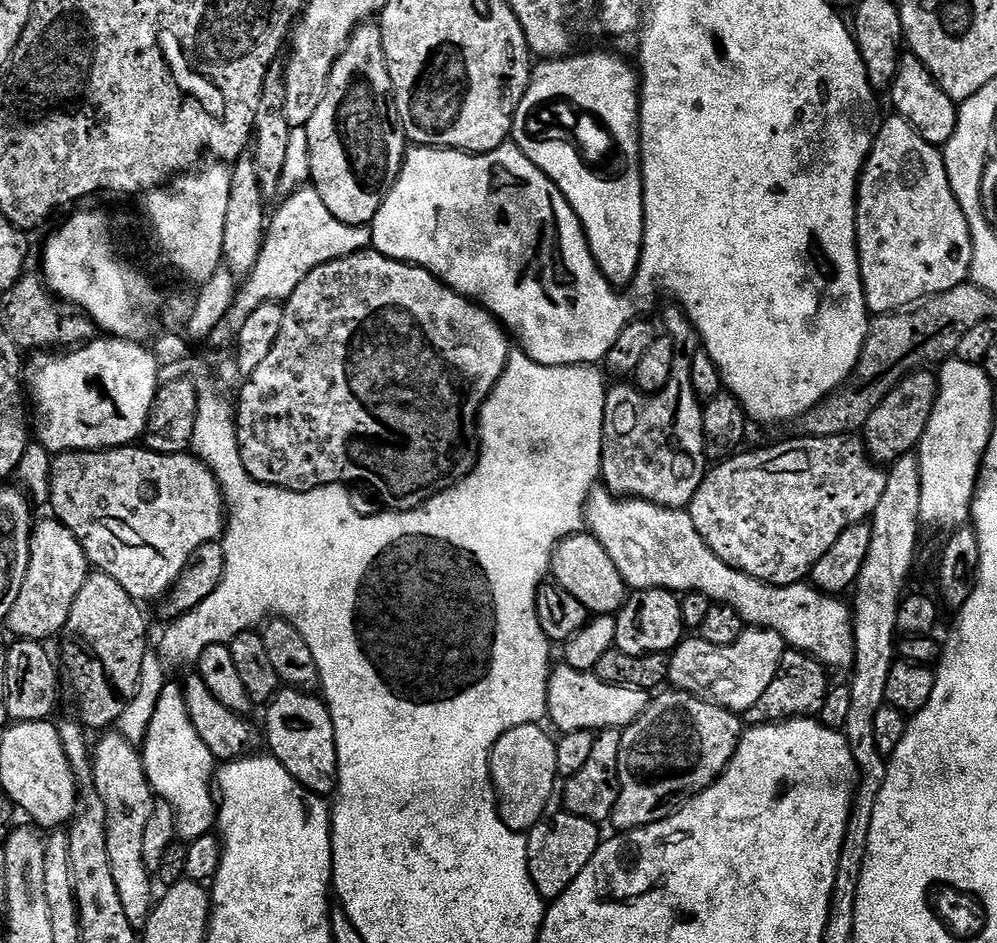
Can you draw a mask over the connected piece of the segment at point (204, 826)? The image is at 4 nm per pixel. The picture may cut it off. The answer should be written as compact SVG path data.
M165 683L158 706L154 706L154 718L150 718L150 730L142 742L142 755L148 785L176 811L179 839L191 842L211 833L218 824L218 800L214 795L214 773L218 764L206 742L198 738L198 730L194 730L188 700L179 683Z

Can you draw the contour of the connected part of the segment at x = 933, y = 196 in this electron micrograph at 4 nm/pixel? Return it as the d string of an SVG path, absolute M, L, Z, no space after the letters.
M899 114L885 119L880 125L880 130L872 142L872 152L864 164L864 171L860 174L860 183L856 190L856 249L860 255L860 273L864 297L868 303L868 311L872 314L898 312L909 306L919 305L929 296L937 296L946 290L954 290L954 286L965 283L972 270L972 235L966 214L962 206L958 206L958 198L954 198L954 190L950 186L950 178L946 174L944 153L937 145L926 142Z

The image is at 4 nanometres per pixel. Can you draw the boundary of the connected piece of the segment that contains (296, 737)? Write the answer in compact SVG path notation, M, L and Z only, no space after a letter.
M288 686L277 691L267 702L268 717L263 724L266 729L266 748L306 790L328 798L336 790L338 754L334 722L327 703L319 695L307 696L306 693L308 692Z

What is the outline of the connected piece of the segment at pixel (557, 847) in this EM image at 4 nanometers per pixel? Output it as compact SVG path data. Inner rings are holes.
M567 810L559 811L545 815L544 819L539 820L527 833L530 878L538 894L548 902L557 900L563 894L570 882L574 882L574 878L578 878L578 874L586 870L586 862L590 862L590 858L594 858L596 853L596 848L589 844L586 830L597 828L597 821L575 816Z

